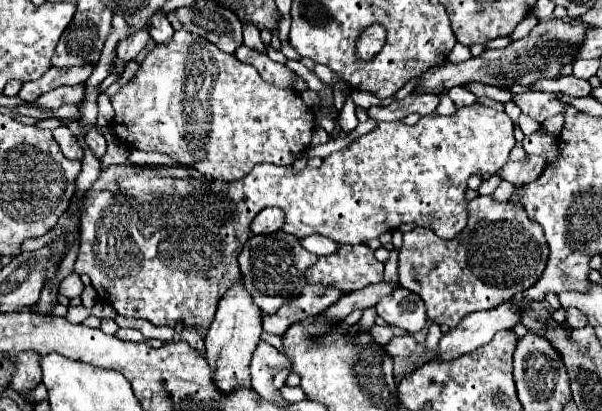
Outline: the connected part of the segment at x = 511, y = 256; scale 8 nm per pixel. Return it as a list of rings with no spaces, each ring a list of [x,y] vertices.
[[[475,197],[469,203],[469,223],[465,231],[453,239],[445,241],[433,231],[415,227],[403,235],[403,247],[399,251],[399,283],[401,287],[417,293],[427,307],[429,319],[437,325],[457,327],[457,323],[473,313],[483,309],[493,309],[513,295],[527,291],[543,273],[549,257],[549,247],[543,237],[543,227],[527,217],[527,211],[519,203],[499,203],[493,197]]]

